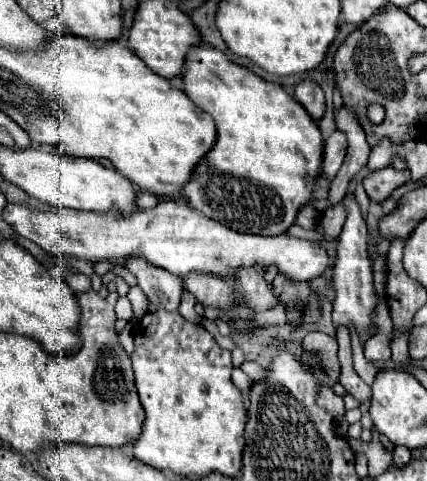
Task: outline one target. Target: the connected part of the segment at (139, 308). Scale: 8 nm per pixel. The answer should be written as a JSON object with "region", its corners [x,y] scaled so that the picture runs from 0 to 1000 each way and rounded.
{"region":[[[307,597],[302,609],[297,609],[297,622],[307,626],[311,634],[311,663],[307,672],[326,672],[330,659],[344,651],[344,617],[335,613],[335,605],[326,605],[326,597]]]}

